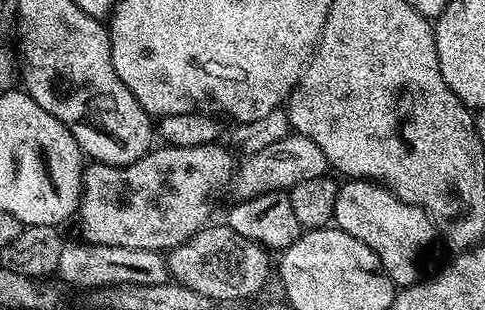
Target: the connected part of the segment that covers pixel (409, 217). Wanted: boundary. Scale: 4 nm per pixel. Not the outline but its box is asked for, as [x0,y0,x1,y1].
[333,180,436,288]

